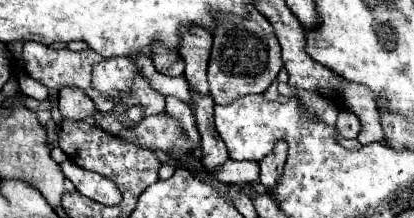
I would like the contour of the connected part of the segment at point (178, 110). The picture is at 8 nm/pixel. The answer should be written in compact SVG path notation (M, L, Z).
M169 96L167 98L167 108L165 108L173 118L177 118L181 124L183 124L183 128L185 128L185 132L187 132L187 136L189 136L189 140L191 140L191 146L193 146L193 154L197 156L197 158L201 158L203 156L203 152L201 152L201 148L199 148L199 132L197 132L197 126L195 126L195 116L193 116L193 112L189 110L189 106L187 104L183 104L181 100L177 100L177 98L173 98L173 96Z

